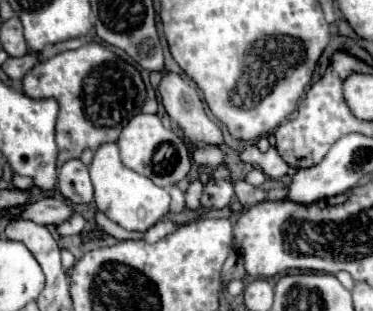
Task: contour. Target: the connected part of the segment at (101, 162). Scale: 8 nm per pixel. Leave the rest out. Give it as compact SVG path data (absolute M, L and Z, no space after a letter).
M103 143L95 151L95 157L89 165L91 181L95 187L95 203L97 209L103 211L111 221L119 223L127 231L147 231L151 225L161 221L169 213L169 193L167 189L155 185L149 177L139 175L127 169L119 159L117 143Z

